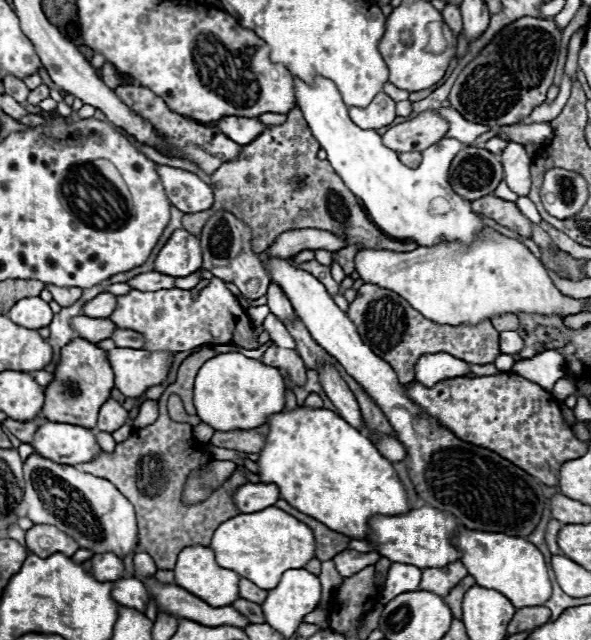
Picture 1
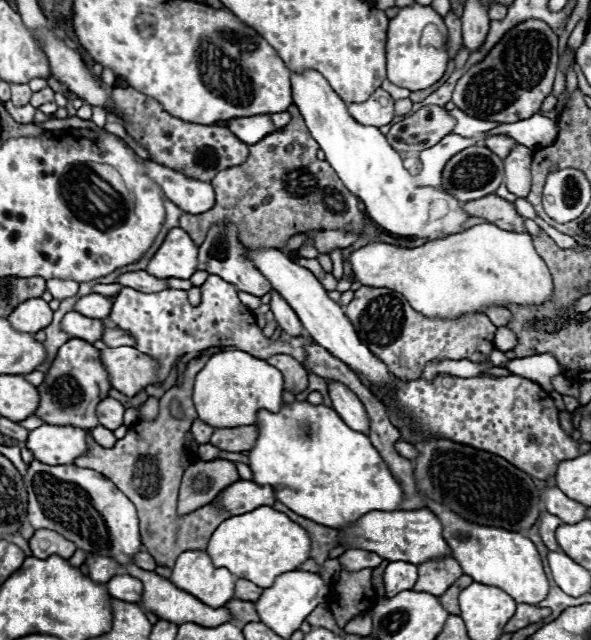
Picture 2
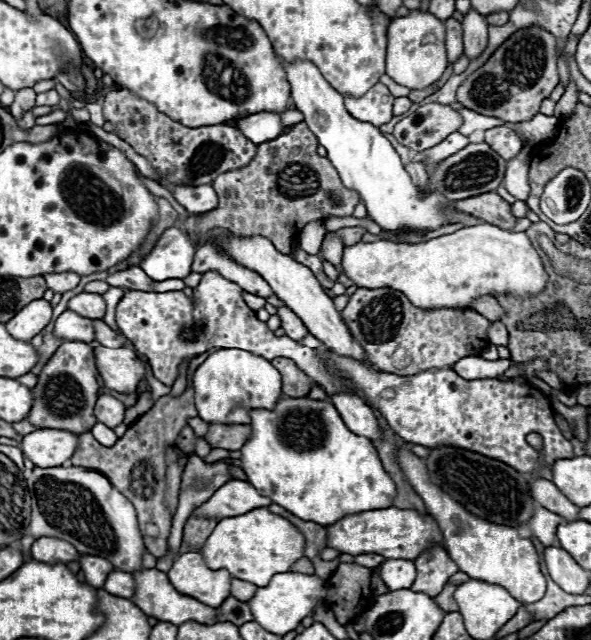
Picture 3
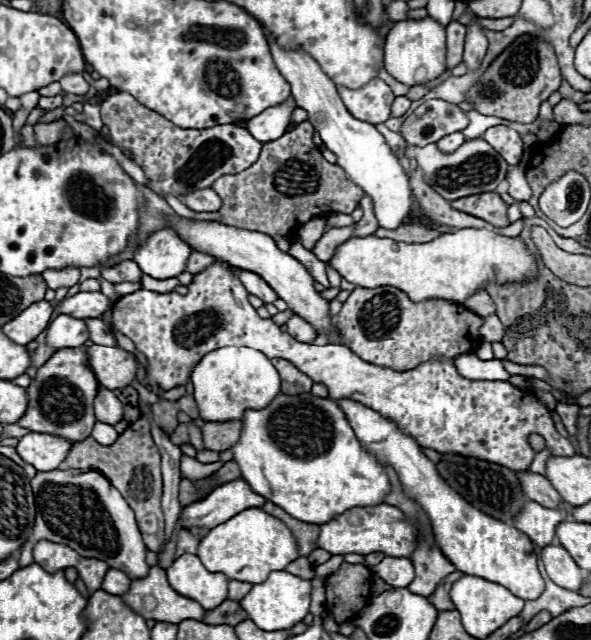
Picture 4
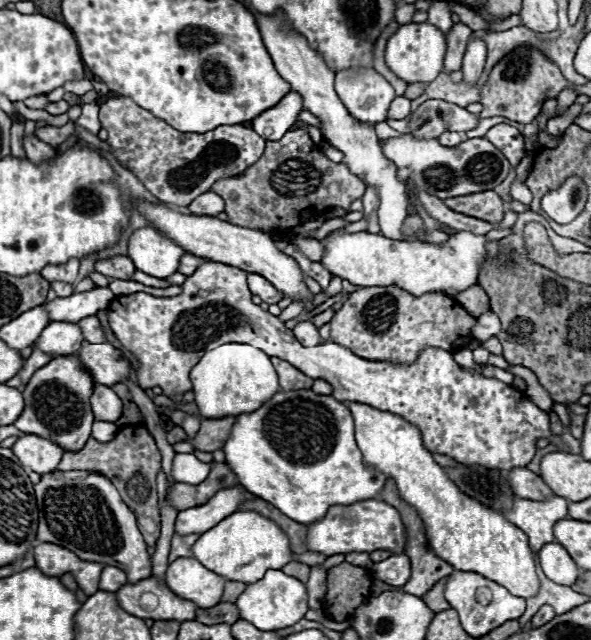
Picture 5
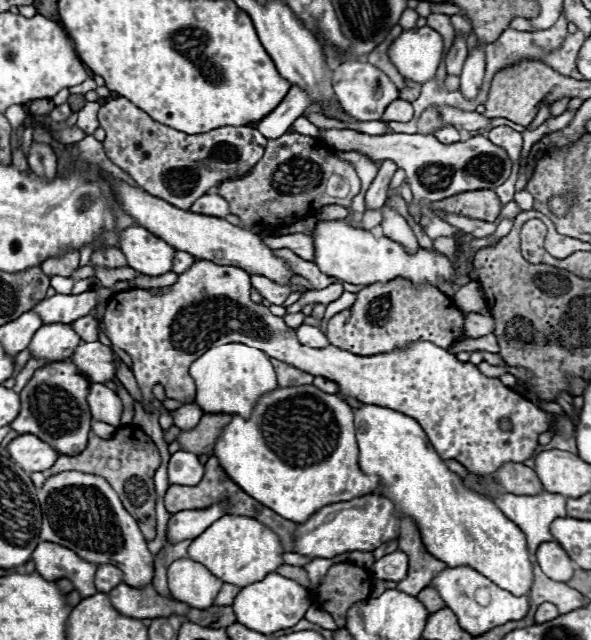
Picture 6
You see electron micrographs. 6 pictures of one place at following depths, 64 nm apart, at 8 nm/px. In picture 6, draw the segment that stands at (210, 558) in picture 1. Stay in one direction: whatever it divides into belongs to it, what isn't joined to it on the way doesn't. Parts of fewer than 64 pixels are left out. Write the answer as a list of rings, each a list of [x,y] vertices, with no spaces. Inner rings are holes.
[[[182,558],[168,566],[168,588],[172,598],[186,602],[192,608],[208,608],[214,604],[222,580],[216,578],[208,568],[202,564]]]

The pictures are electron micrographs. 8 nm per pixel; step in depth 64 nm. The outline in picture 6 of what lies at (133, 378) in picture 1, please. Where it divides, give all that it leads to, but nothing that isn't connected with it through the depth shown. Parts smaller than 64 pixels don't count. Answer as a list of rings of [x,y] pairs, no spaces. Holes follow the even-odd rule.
[[[82,342],[70,358],[90,382],[108,382],[116,376],[118,364],[110,346],[102,342]]]

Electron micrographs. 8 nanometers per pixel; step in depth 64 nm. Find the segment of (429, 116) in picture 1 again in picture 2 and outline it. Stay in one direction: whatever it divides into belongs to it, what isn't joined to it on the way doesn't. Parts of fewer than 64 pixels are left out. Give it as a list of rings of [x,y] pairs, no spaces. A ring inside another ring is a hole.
[[[424,106],[412,116],[394,124],[386,134],[386,140],[398,152],[418,154],[452,134],[454,124],[456,122],[442,106]]]

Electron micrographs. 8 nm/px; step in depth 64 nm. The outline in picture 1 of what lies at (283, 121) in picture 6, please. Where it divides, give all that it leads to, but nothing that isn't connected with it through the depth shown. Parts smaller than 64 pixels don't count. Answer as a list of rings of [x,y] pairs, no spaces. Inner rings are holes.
[[[224,116],[214,126],[226,138],[230,138],[236,144],[248,144],[248,142],[252,142],[264,130],[264,124],[258,122],[256,118],[244,120],[244,118],[238,118],[238,116]]]

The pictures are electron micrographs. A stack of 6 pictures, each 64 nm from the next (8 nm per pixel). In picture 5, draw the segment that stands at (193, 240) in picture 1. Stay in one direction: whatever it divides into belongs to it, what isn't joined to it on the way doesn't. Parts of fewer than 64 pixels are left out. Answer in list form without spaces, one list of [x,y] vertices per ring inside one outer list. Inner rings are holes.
[[[156,228],[136,230],[128,240],[128,256],[136,270],[156,278],[168,278],[178,272],[180,258],[186,254],[174,240]]]

